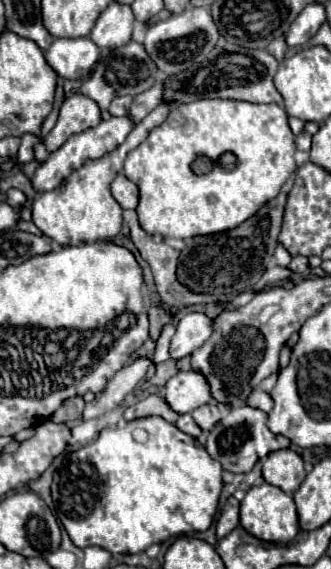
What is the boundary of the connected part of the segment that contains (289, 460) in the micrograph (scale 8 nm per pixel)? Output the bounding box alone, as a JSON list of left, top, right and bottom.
[263,448,305,496]

